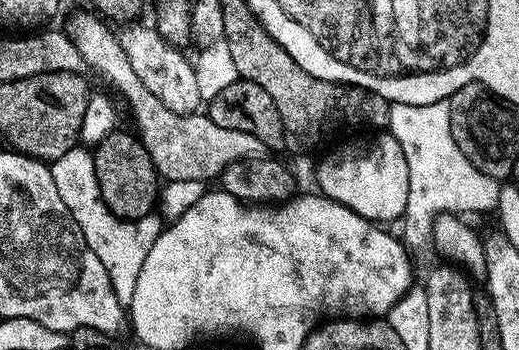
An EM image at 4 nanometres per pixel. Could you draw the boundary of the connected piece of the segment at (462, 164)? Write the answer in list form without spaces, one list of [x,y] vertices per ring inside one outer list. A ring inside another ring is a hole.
[[[441,99],[431,105],[393,103],[389,111],[388,131],[398,139],[409,173],[408,211],[429,217],[403,218],[401,239],[409,252],[427,251],[432,244],[433,218],[439,213],[465,215],[476,211],[495,210],[502,185],[499,180],[476,170],[456,145],[451,131],[451,105]]]

